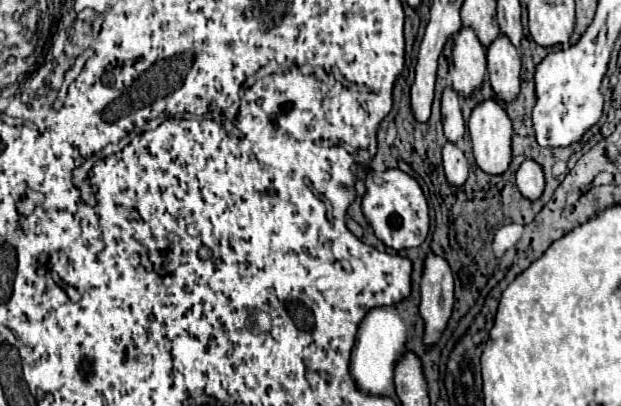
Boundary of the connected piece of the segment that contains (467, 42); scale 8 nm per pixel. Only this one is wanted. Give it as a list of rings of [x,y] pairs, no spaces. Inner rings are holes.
[[[461,27],[449,61],[449,77],[455,91],[471,95],[485,79],[485,47],[469,27]]]

